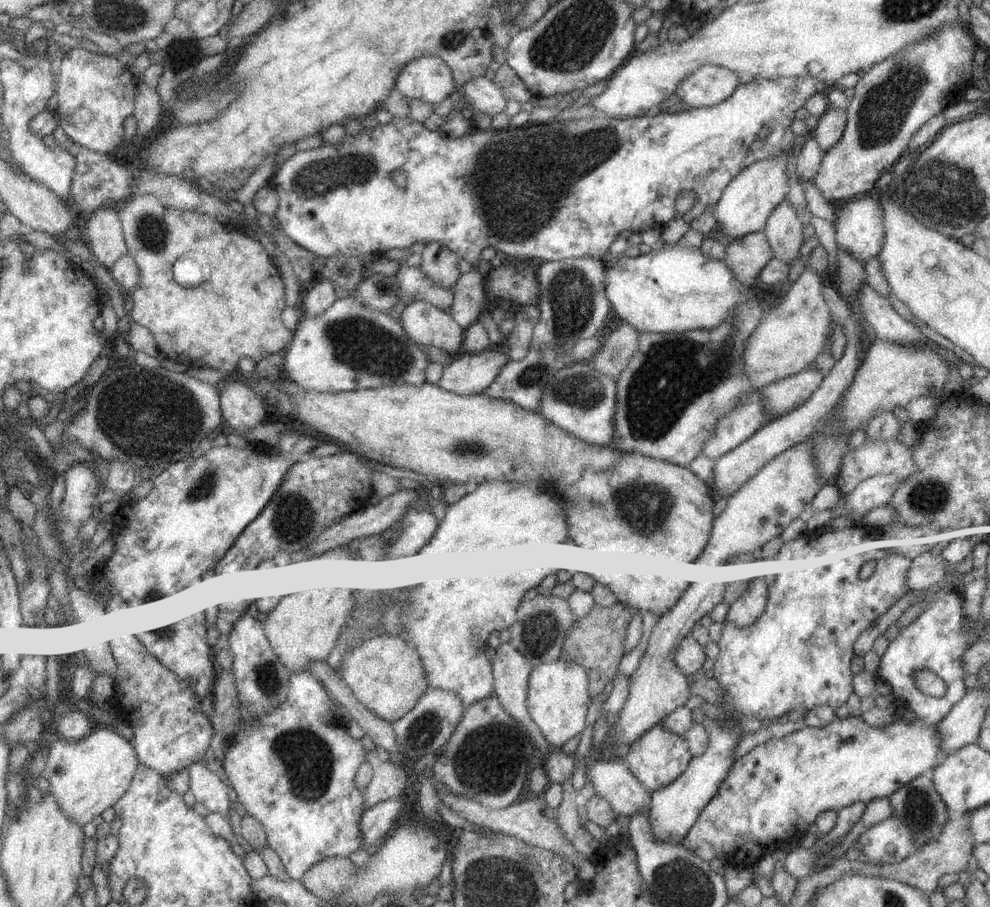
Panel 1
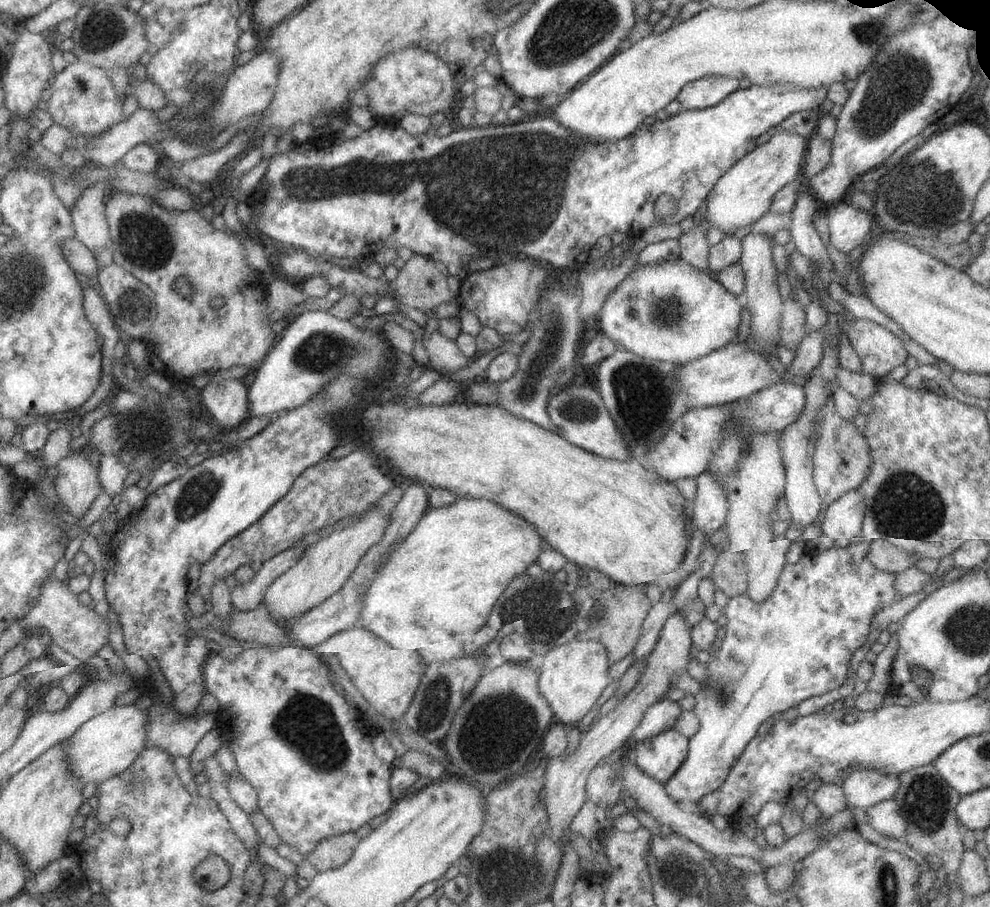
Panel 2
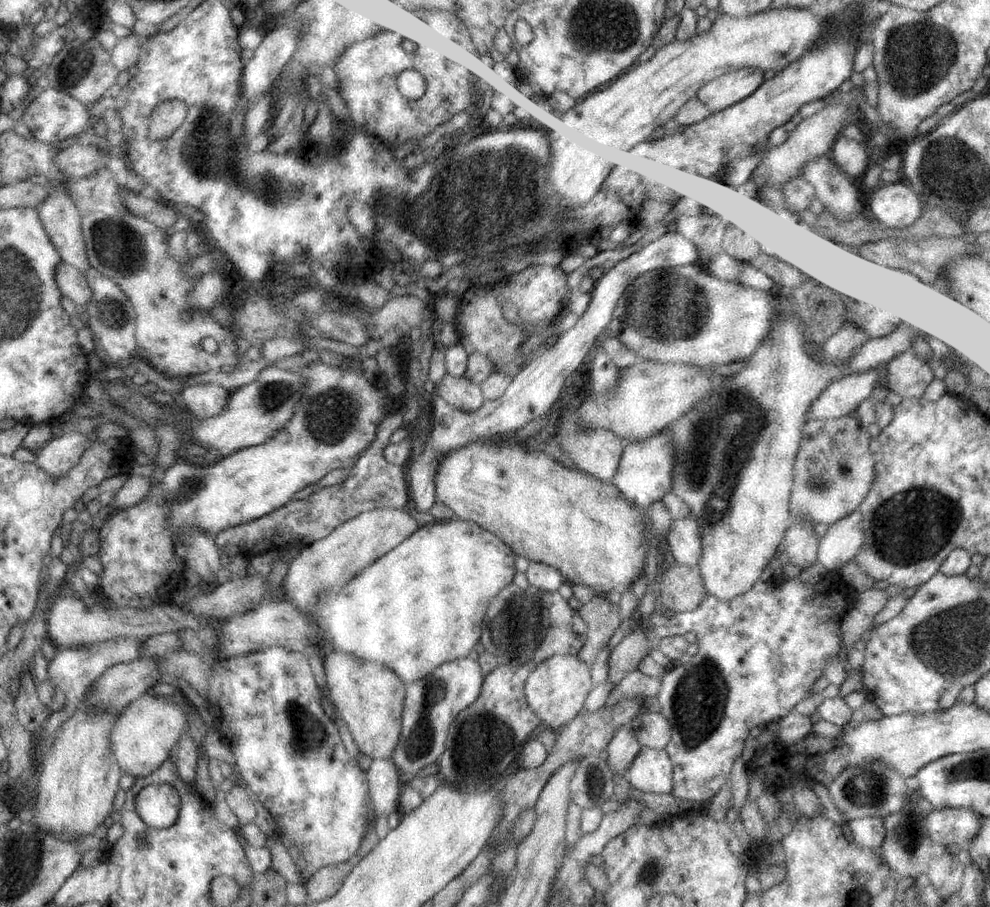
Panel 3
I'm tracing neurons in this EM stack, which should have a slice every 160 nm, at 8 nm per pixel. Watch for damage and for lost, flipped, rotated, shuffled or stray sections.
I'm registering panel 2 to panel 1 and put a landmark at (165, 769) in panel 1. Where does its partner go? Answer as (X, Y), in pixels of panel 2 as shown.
(165, 751)

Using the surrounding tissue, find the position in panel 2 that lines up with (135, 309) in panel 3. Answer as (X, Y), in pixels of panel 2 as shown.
(155, 300)

